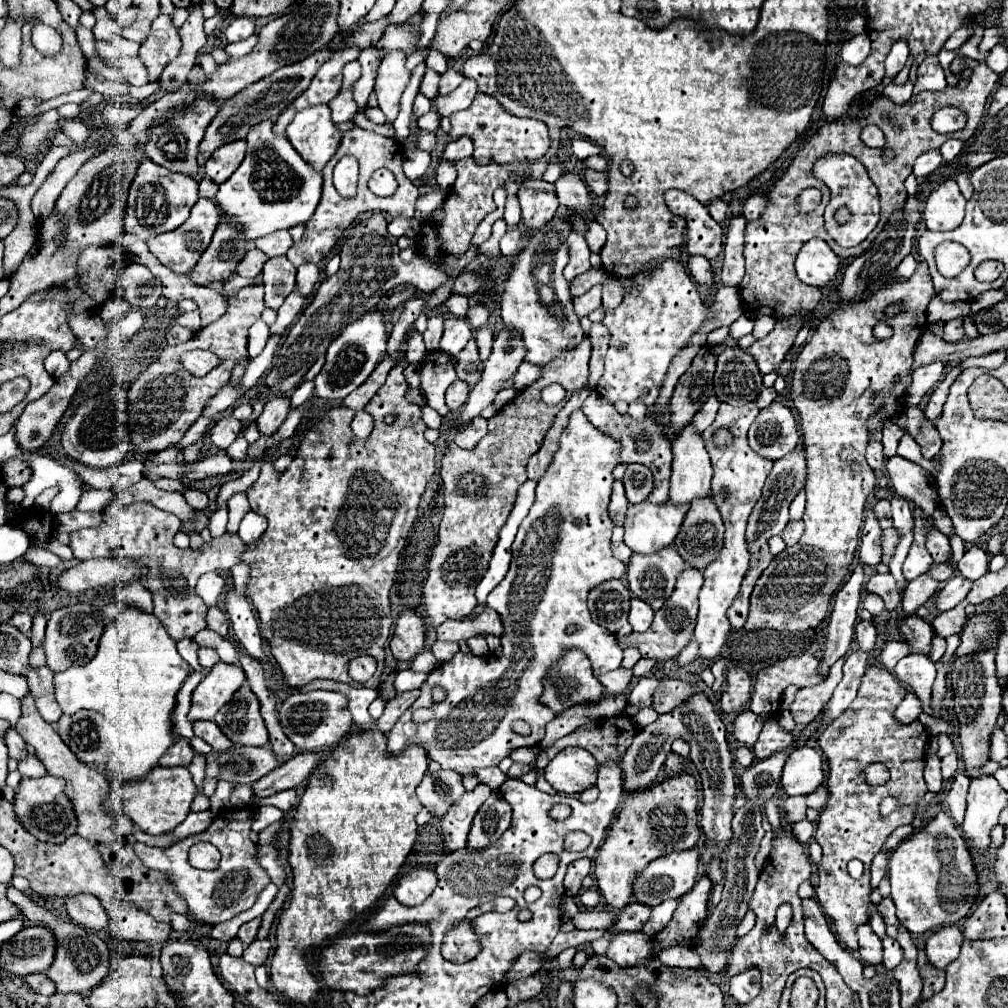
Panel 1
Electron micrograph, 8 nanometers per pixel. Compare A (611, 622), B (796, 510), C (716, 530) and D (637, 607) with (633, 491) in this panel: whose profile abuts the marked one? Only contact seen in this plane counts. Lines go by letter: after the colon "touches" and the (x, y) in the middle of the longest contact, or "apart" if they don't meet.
A: apart
B: apart
C: apart
D: apart

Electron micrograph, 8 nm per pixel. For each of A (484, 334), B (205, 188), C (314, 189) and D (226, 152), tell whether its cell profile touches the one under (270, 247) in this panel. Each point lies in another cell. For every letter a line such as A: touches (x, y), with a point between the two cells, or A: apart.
A: apart
B: apart
C: touches (270, 233)
D: apart

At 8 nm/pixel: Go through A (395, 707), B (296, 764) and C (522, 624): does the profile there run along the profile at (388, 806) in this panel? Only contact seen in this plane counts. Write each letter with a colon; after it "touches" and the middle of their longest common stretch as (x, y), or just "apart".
A: touches (381, 730)
B: touches (312, 771)
C: touches (407, 746)

